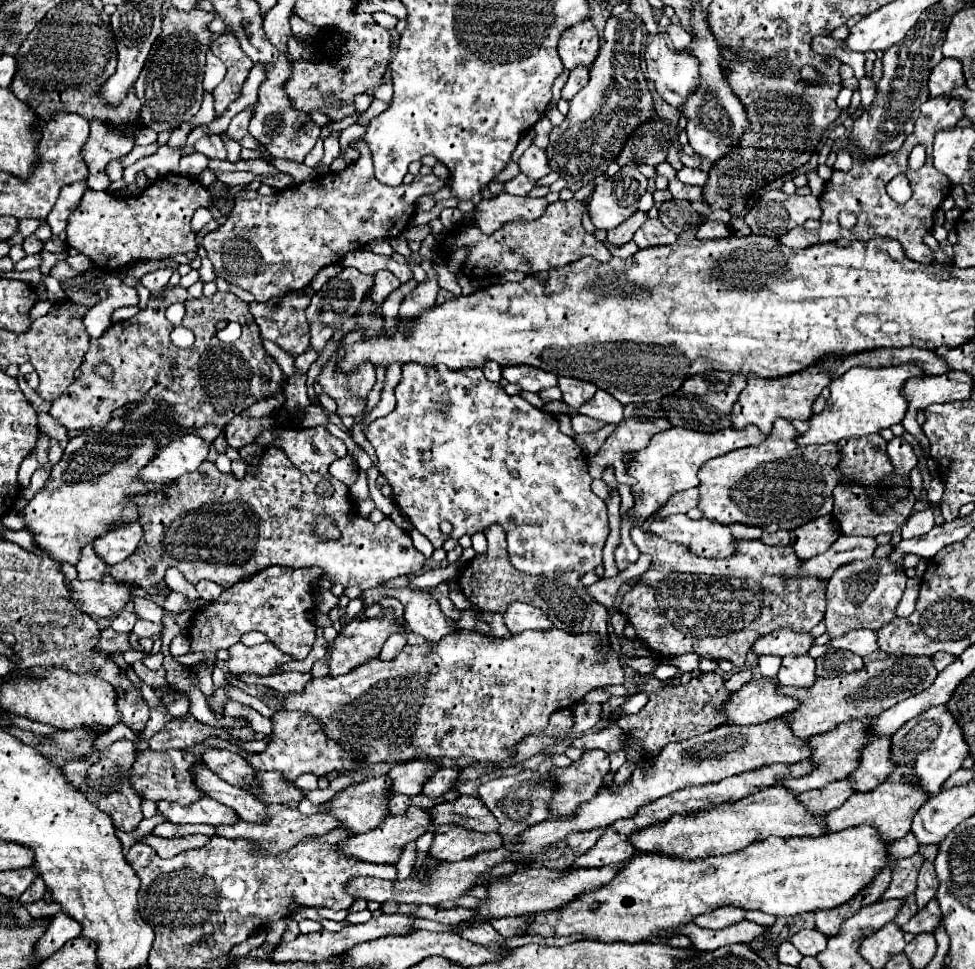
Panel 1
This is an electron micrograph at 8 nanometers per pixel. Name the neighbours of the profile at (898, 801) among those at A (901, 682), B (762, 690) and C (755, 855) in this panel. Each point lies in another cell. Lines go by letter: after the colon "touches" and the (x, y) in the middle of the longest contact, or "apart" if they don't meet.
A: apart
B: apart
C: touches (860, 825)

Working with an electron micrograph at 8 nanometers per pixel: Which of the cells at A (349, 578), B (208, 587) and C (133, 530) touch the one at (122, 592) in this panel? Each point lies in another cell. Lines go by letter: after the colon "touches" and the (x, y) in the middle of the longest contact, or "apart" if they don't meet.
A: touches (125, 583)
B: apart
C: apart

